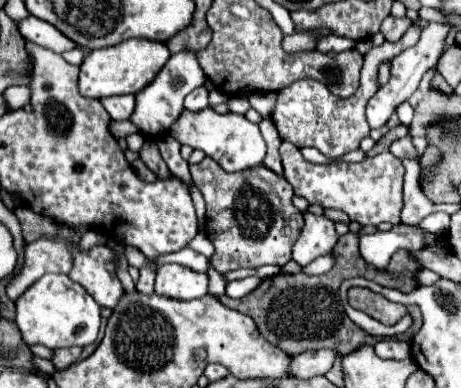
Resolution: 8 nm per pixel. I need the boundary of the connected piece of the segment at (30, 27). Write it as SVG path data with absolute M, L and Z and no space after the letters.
M26 16L18 22L18 32L22 34L24 40L30 40L42 48L50 48L56 54L64 54L68 50L78 48L74 40L66 40L58 28L52 24L46 24L46 20L38 20L36 16Z

